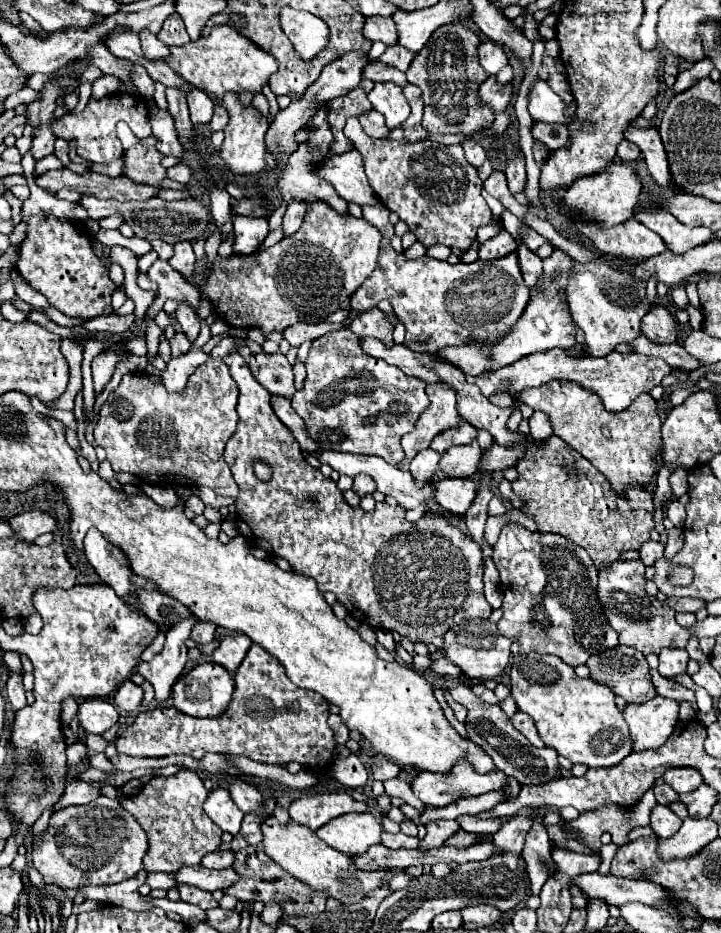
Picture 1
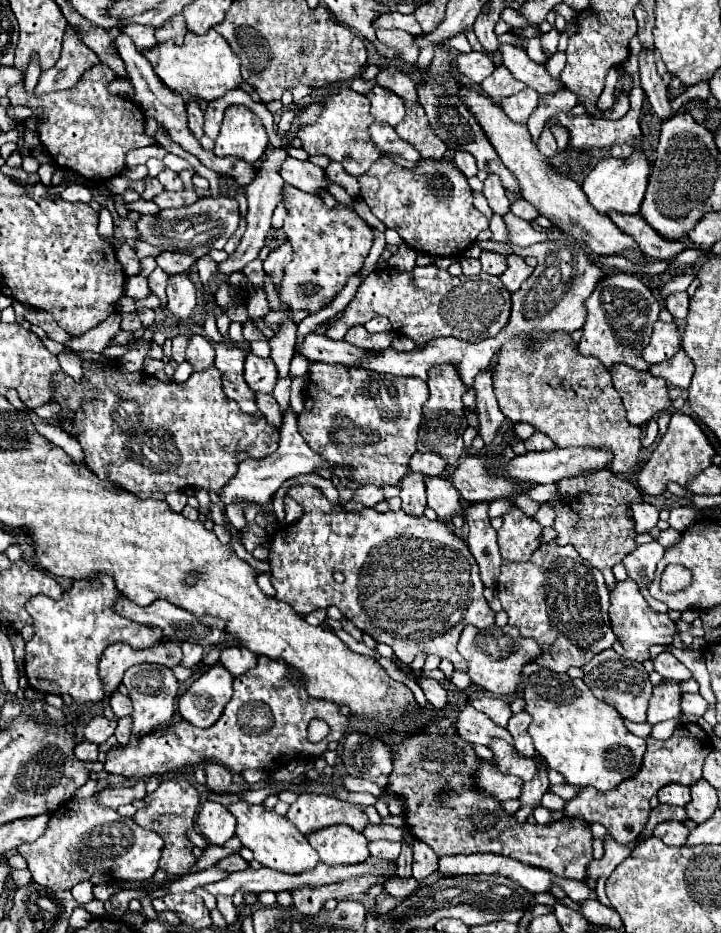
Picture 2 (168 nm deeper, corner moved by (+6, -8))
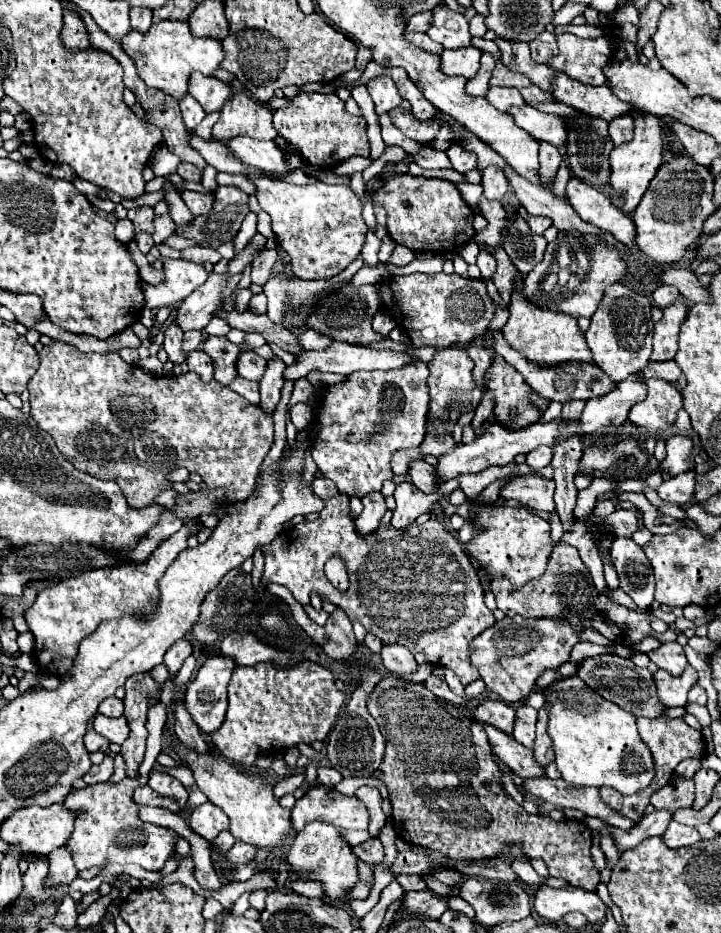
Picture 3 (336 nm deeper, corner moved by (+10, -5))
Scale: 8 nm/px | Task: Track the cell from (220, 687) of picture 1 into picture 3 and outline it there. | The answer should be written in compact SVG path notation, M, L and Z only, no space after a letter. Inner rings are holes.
M221 655L209 657L187 685L185 705L205 735L217 731L227 713L227 683L235 663Z

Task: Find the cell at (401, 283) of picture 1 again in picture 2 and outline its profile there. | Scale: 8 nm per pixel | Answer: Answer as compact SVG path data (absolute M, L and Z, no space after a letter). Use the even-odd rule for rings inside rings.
M433 264L417 266L409 272L385 268L367 276L355 298L345 308L343 316L327 328L325 336L341 340L351 326L365 324L373 314L381 314L391 320L395 332L409 336L415 346L423 346L425 342L441 336L455 336L465 342L481 342L483 338L499 334L507 326L509 310L511 292L501 286L501 278L487 272L477 276L451 276L447 270Z

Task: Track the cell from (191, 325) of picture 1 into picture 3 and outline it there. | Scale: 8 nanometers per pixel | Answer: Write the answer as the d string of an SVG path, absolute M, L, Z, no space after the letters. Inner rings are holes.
M203 351L189 353L187 365L189 365L189 371L193 371L201 377L201 381L205 381L205 383L213 381L213 361L209 359L207 353L203 353Z

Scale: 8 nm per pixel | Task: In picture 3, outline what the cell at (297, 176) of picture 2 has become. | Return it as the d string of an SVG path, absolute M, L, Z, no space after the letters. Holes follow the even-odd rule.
M243 135L243 137L231 139L225 145L245 165L251 165L251 167L257 167L263 171L277 171L281 175L287 173L283 151L273 141L255 141L255 139L249 139Z

